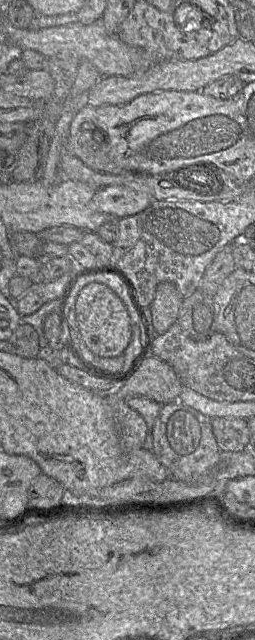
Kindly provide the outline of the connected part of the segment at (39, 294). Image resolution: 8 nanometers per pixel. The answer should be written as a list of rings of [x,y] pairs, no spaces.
[[[76,267],[53,281],[33,281],[22,297],[16,300],[16,308],[22,316],[38,311],[45,303],[60,299],[74,276]]]

